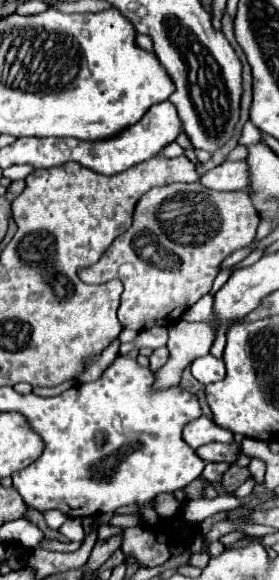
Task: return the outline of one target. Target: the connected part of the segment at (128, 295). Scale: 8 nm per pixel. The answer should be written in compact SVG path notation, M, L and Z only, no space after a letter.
M200 183L154 187L138 201L130 229L116 237L102 259L80 273L80 279L86 283L120 279L124 283L118 309L124 329L170 327L210 291L222 259L256 239L258 223L260 217L246 191L220 193Z

